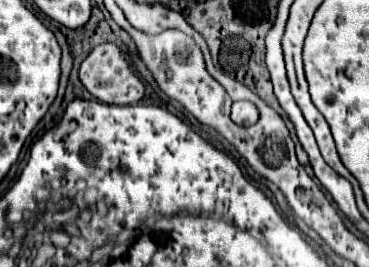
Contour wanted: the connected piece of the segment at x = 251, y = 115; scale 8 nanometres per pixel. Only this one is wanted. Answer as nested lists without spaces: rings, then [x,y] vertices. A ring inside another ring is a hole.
[[[237,101],[233,103],[233,109],[231,109],[231,121],[237,123],[237,125],[253,125],[257,123],[259,119],[259,111],[253,103],[249,101]]]

